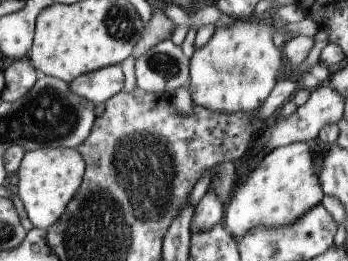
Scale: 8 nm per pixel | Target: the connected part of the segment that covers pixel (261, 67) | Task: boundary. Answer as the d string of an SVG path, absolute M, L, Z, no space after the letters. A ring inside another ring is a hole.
M255 18L245 20L245 22L235 20L231 26L222 26L221 23L217 23L211 40L203 48L196 49L190 58L190 85L188 90L192 102L199 107L207 108L207 110L227 112L227 114L258 110L267 100L267 96L273 90L273 86L277 84L279 74L283 70L283 52L273 42L273 34L278 31L275 26L265 24L262 19L256 20Z

